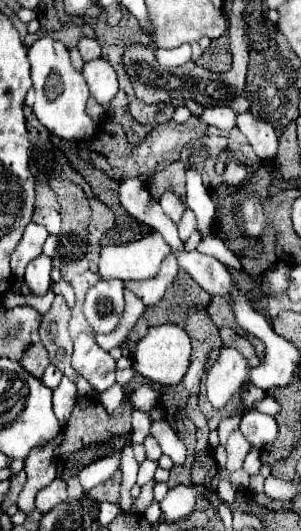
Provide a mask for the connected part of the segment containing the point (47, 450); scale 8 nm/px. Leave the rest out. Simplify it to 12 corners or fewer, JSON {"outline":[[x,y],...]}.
{"outline":[[59,432],[25,458],[27,482],[17,506],[35,510],[35,494],[57,474],[53,448],[63,440]]}

